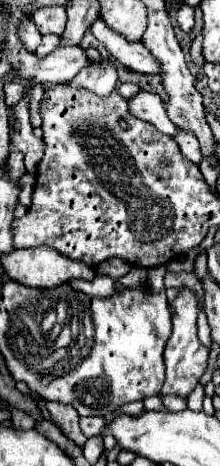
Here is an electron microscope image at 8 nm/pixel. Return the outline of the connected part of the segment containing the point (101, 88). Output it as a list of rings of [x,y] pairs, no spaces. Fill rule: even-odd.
[[[109,61],[91,63],[69,85],[73,85],[73,89],[85,89],[99,97],[107,97],[117,85],[117,71]]]

